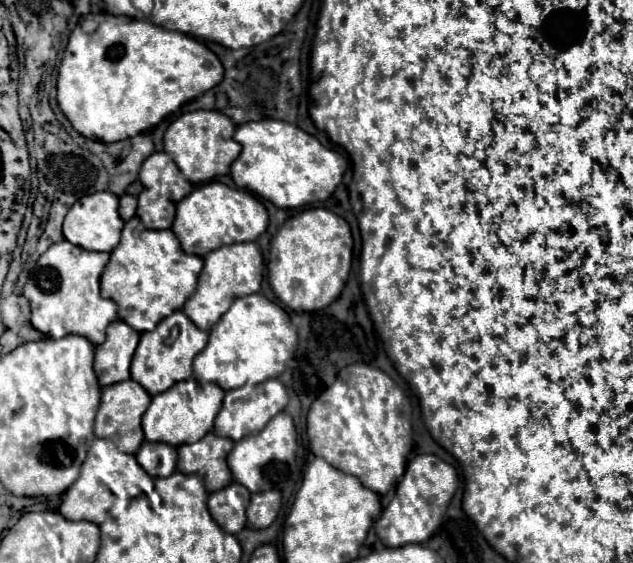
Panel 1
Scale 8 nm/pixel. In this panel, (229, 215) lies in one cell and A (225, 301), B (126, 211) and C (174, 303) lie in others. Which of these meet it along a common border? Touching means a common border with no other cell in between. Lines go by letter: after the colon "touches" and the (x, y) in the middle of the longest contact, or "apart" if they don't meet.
A: touches (229, 244)
B: apart
C: touches (182, 247)

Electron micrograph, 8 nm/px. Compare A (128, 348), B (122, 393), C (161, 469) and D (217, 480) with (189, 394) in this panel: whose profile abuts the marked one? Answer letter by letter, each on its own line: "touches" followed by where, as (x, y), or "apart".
A: apart
B: touches (142, 417)
C: touches (162, 442)
D: touches (196, 441)

